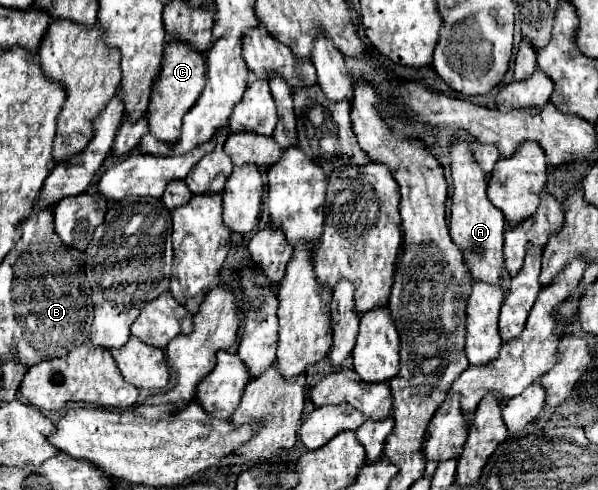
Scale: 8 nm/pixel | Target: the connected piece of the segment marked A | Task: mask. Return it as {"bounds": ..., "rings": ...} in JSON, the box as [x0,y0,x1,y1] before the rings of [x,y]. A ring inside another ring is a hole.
{"bounds":[450,142,504,284],"rings":[[[468,142],[450,144],[452,150],[452,208],[450,208],[450,236],[454,244],[464,252],[464,262],[472,272],[474,280],[484,280],[490,284],[498,284],[500,272],[504,268],[502,242],[504,242],[504,216],[486,196],[486,178],[482,168],[472,156],[472,146]]]}

